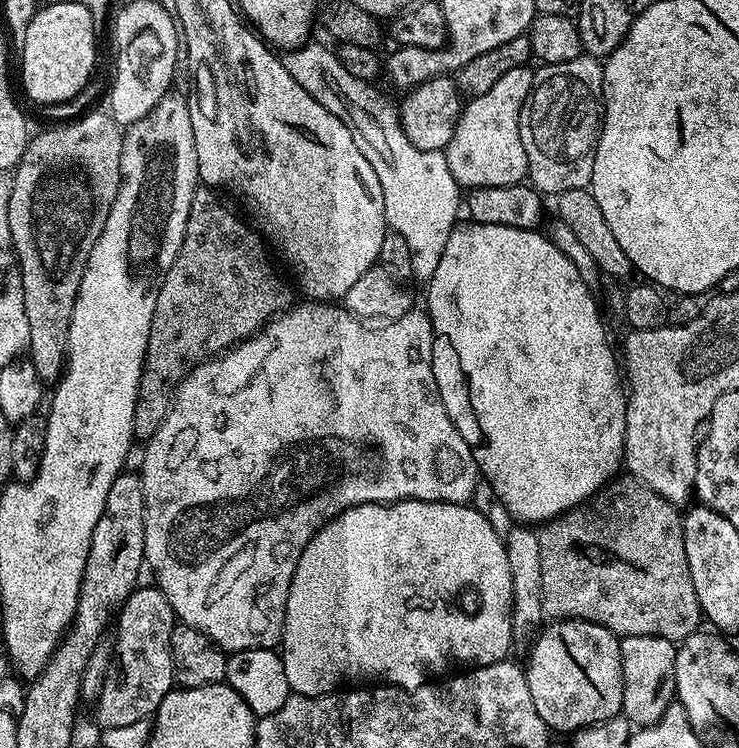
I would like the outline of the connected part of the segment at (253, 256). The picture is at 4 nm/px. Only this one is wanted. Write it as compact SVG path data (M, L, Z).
M207 186L197 187L182 246L160 282L150 322L150 338L146 342L138 398L134 402L132 435L137 441L147 442L152 439L172 408L177 388L197 364L221 355L241 340L249 340L265 324L289 307L288 288L284 285L283 278L276 273L275 266L268 261L268 252L264 249L265 241L261 233L251 227L248 229L222 201L216 200L216 196L217 193Z

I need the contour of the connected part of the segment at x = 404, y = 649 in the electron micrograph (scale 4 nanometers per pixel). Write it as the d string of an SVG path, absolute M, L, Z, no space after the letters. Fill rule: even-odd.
M398 500L394 504L359 504L347 508L312 537L302 554L300 567L294 570L286 598L282 657L287 681L297 696L326 696L361 682L379 682L384 686L409 690L420 688L429 683L430 678L443 677L451 664L464 664L460 666L473 669L507 660L512 643L512 575L508 552L504 548L501 533L496 532L494 526L486 522L484 515L468 504L441 504L439 500Z

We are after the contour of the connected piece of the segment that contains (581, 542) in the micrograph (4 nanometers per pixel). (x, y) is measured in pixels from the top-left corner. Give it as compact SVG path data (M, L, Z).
M620 476L606 484L604 488L576 505L568 512L563 512L555 519L541 525L537 531L539 538L539 578L540 604L544 613L551 619L580 619L604 625L611 632L623 638L626 636L662 637L672 643L683 642L688 636L699 631L702 624L700 603L694 591L693 579L690 577L689 562L686 559L684 525L679 509L658 494L654 494L647 486L629 476Z

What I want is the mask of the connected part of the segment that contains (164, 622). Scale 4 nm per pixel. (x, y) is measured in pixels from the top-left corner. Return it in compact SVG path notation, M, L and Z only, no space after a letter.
M133 587L128 597L119 605L120 617L116 620L116 652L120 655L120 676L109 675L95 697L96 713L94 719L101 729L114 726L130 726L130 722L148 720L156 711L156 707L166 698L166 694L174 687L172 679L172 655L170 654L170 638L178 623L174 610L168 599L160 593L159 588Z

